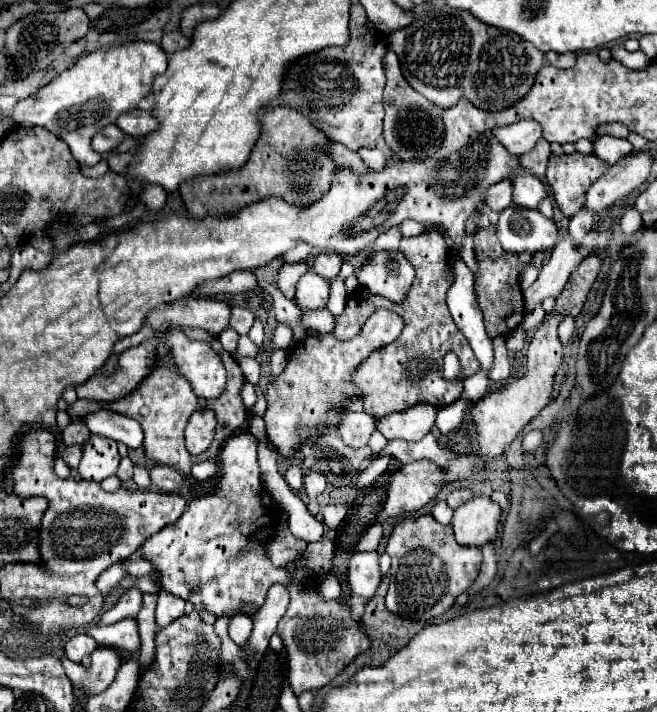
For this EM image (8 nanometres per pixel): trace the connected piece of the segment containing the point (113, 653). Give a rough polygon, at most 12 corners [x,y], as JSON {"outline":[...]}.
{"outline":[[100,647],[92,667],[62,659],[66,675],[88,695],[102,693],[114,681],[122,655]]}

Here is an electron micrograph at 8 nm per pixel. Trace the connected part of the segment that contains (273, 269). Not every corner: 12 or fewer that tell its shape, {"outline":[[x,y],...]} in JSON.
{"outline":[[284,257],[274,259],[266,267],[252,271],[260,291],[276,299],[282,299],[276,285]]}

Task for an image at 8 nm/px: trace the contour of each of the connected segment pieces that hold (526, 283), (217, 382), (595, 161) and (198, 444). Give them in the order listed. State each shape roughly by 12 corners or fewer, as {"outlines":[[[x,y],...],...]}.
{"outlines":[[[528,267],[520,275],[522,291],[538,279],[538,267]],[[166,335],[178,373],[198,397],[226,389],[226,369],[208,341]],[[594,153],[550,155],[556,207],[570,219],[610,165]],[[198,409],[186,425],[186,449],[204,453],[216,431],[212,409]]]}

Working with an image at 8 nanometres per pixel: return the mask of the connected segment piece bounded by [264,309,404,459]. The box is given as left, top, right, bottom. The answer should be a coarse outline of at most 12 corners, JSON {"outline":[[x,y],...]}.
{"outline":[[376,309],[350,341],[304,337],[266,391],[284,459],[340,425],[352,373],[404,321]]}

